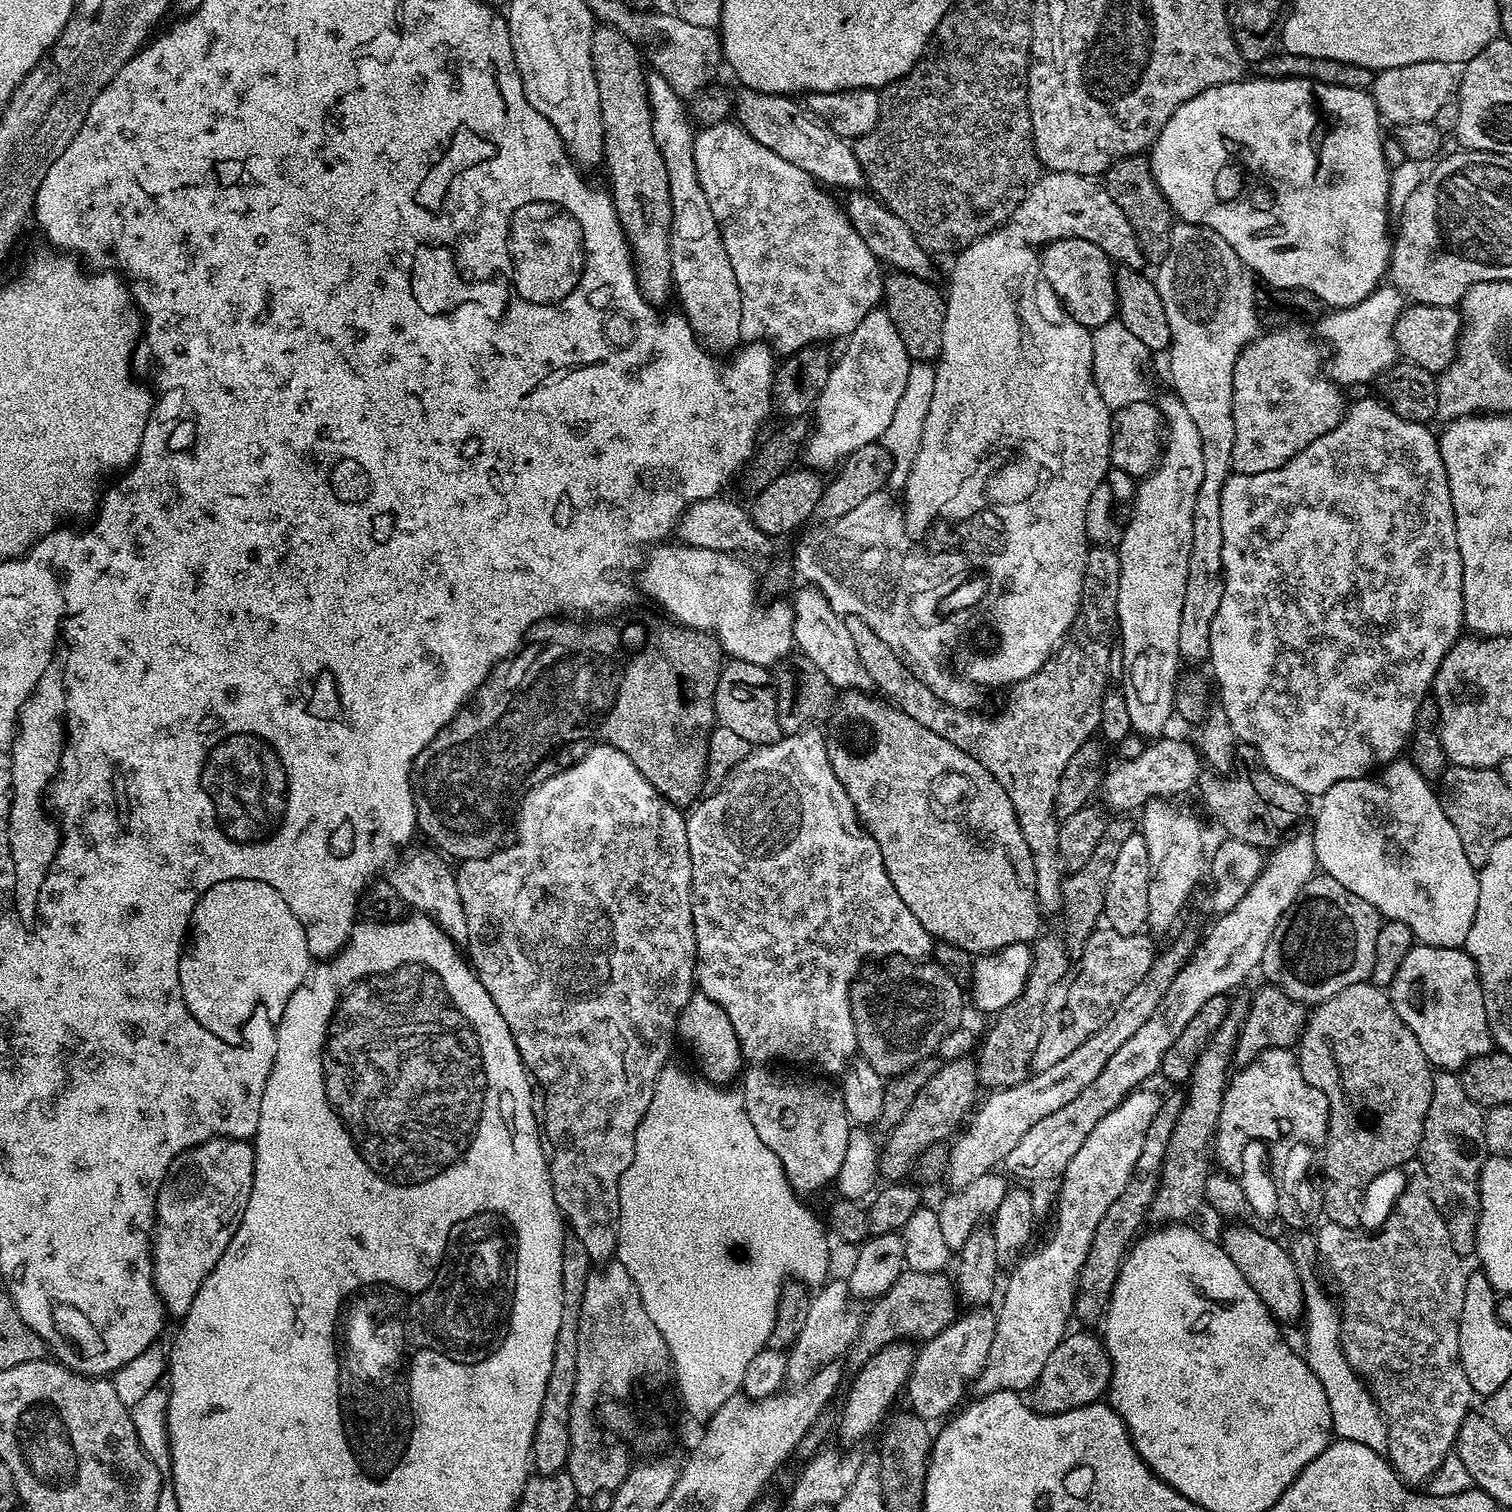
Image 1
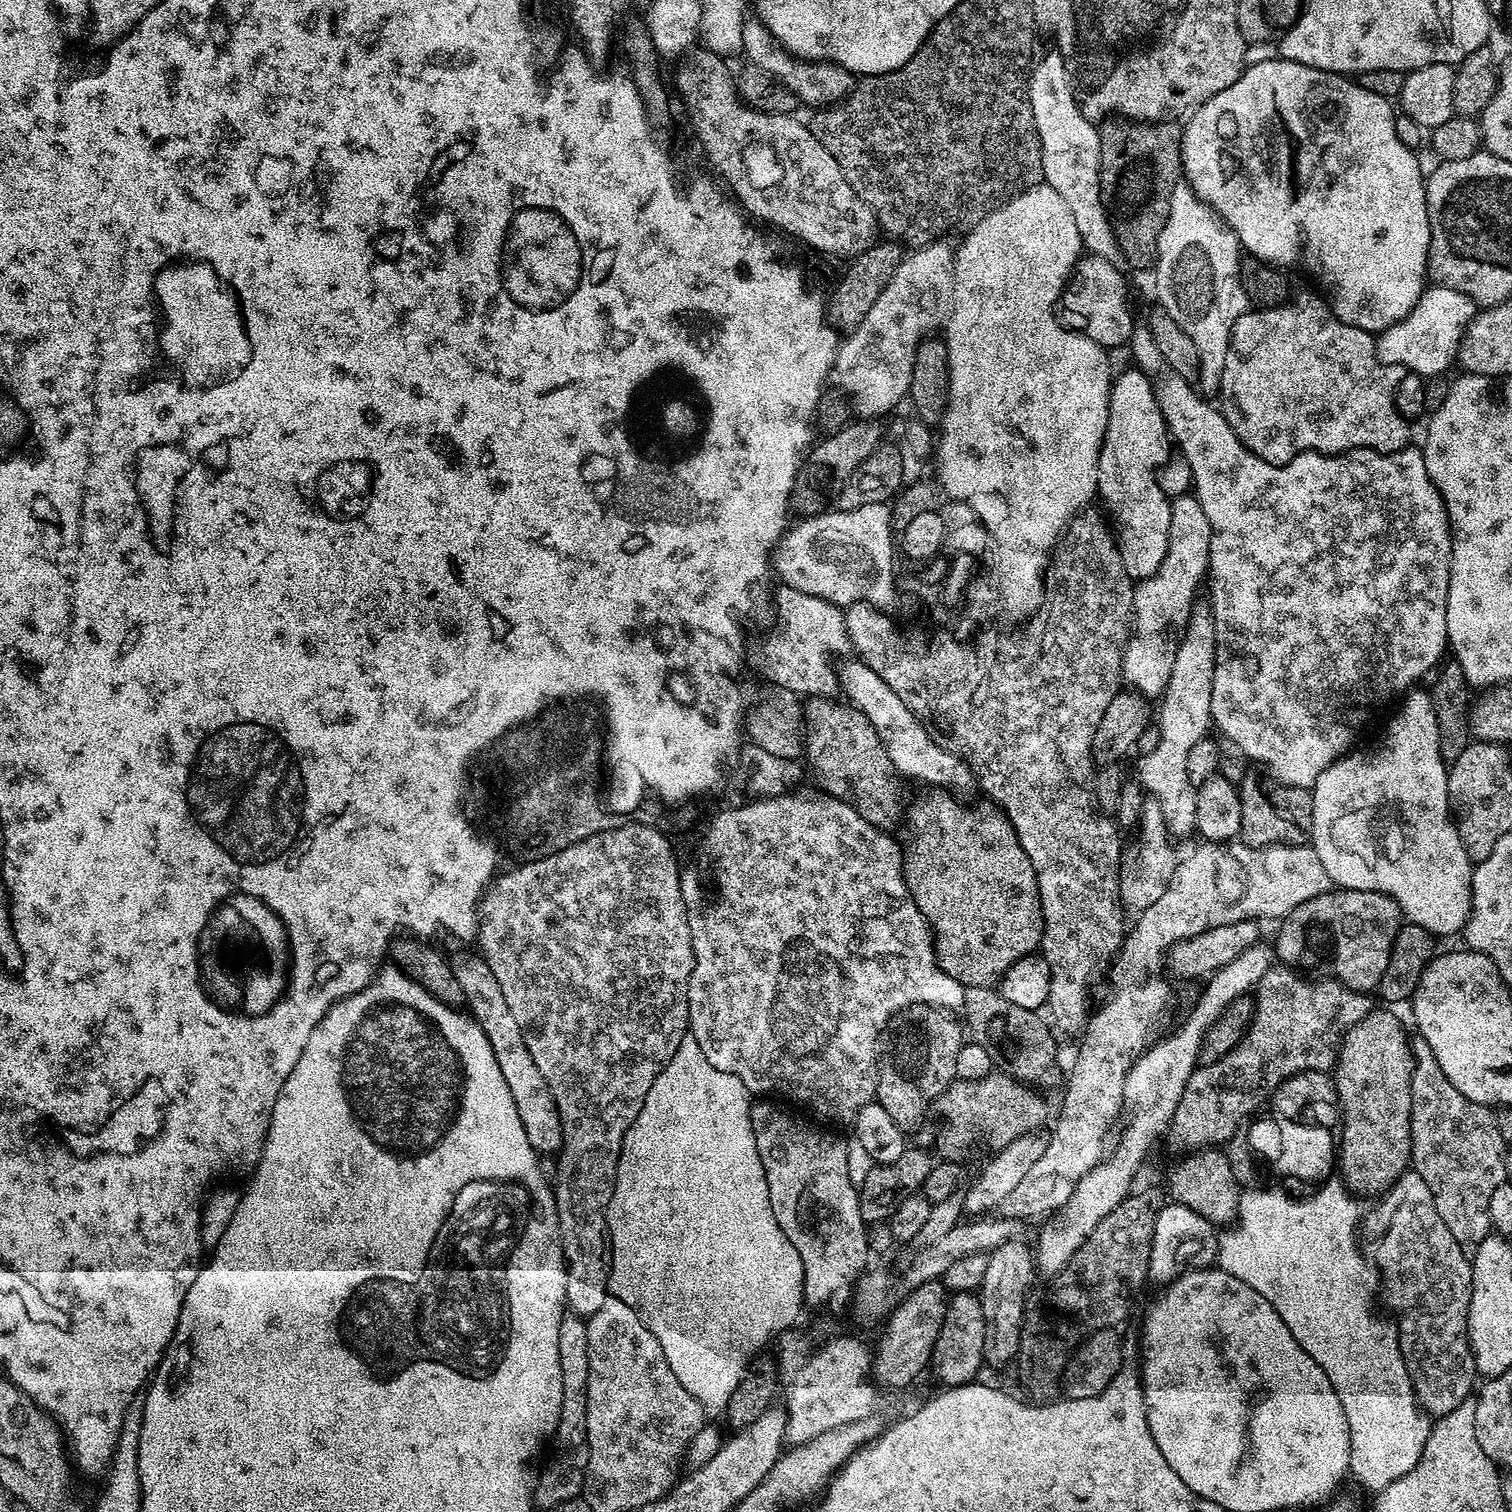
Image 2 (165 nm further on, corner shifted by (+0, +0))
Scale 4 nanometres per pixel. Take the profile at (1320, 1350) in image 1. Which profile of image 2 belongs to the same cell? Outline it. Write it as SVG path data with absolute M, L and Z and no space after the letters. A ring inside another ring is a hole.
M1329 1178L1317 1188L1320 1188L1317 1192L1312 1192L1309 1196L1302 1197L1301 1200L1287 1196L1280 1188L1257 1186L1241 1191L1235 1221L1219 1233L1216 1241L1216 1264L1226 1274L1234 1274L1234 1278L1238 1278L1238 1282L1246 1282L1246 1286L1258 1290L1258 1294L1262 1294L1262 1298L1266 1298L1266 1302L1270 1302L1270 1306L1274 1306L1274 1310L1280 1315L1282 1322L1286 1322L1286 1326L1290 1330L1290 1334L1294 1334L1298 1346L1302 1346L1302 1350L1306 1350L1306 1354L1310 1354L1310 1358L1314 1358L1314 1362L1318 1362L1318 1366L1322 1366L1326 1378L1330 1378L1330 1386L1334 1386L1334 1394L1338 1394L1338 1402L1342 1402L1342 1410L1346 1410L1346 1422L1350 1426L1351 1475L1353 1477L1356 1475L1357 1482L1362 1487L1369 1488L1369 1493L1375 1494L1380 1492L1384 1486L1389 1486L1390 1482L1397 1481L1398 1478L1414 1469L1414 1466L1418 1463L1418 1458L1422 1458L1426 1438L1430 1438L1433 1421L1425 1415L1416 1400L1412 1375L1408 1372L1404 1355L1400 1349L1400 1334L1396 1330L1395 1323L1387 1315L1384 1315L1384 1317L1376 1313L1378 1293L1382 1288L1380 1273L1377 1272L1375 1263L1369 1257L1367 1260L1360 1253L1360 1244L1356 1241L1356 1227L1360 1224L1361 1201L1349 1192L1344 1181L1339 1178Z

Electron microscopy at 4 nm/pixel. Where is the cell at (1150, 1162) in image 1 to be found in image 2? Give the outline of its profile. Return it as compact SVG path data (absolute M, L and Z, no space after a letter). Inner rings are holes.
M1279 962L1273 963L1272 968L1266 970L1266 974L1262 974L1262 978L1256 983L1254 989L1254 999L1256 1002L1256 1005L1254 1006L1254 1018L1250 1022L1250 1026L1246 1030L1242 1042L1238 1042L1238 1046L1234 1046L1234 1050L1230 1050L1230 1054L1218 1058L1218 1062L1200 1064L1190 1074L1190 1082L1186 1082L1186 1090L1182 1090L1182 1102L1178 1102L1178 1110L1174 1110L1174 1118L1168 1124L1166 1141L1168 1140L1169 1146L1176 1152L1181 1151L1180 1153L1183 1153L1185 1150L1199 1150L1213 1146L1224 1146L1233 1135L1241 1131L1245 1121L1247 1121L1257 1110L1260 1110L1255 1110L1255 1108L1260 1108L1263 1104L1265 1107L1266 1102L1271 1101L1272 1094L1278 1090L1278 1086L1282 1082L1286 1082L1290 1077L1299 1072L1331 1073L1336 1067L1336 1057L1339 1053L1341 1044L1344 1042L1344 1035L1346 1035L1346 1033L1348 1033L1358 1022L1362 1022L1368 1014L1373 1012L1374 1004L1372 1004L1372 998L1373 997L1367 992L1355 992L1354 990L1347 988L1345 984L1340 984L1331 978L1309 978L1307 975L1301 974L1295 968L1289 968L1287 964L1281 964Z

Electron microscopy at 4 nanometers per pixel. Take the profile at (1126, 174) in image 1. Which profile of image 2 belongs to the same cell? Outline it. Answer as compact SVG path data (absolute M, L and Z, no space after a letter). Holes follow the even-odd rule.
M1123 118L1105 119L1099 125L1099 130L1100 193L1104 199L1104 209L1112 222L1116 244L1122 250L1127 267L1151 269L1162 226L1166 226L1166 218L1170 214L1170 194L1174 194L1174 186L1182 180L1180 143L1184 133L1176 122L1145 122Z

